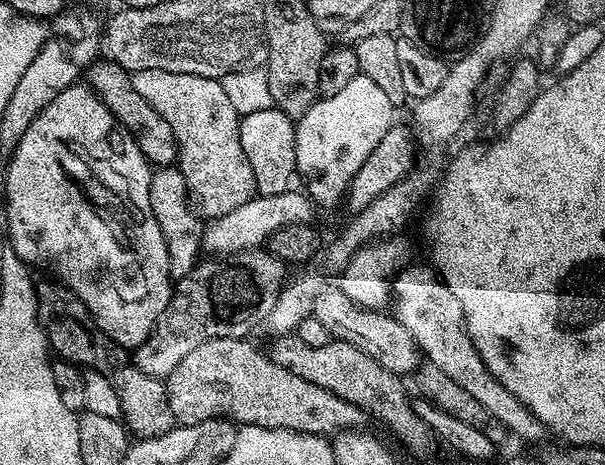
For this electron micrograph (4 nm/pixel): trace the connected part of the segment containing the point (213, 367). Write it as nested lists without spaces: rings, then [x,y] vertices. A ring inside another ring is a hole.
[[[216,338],[204,342],[204,346],[196,346],[196,350],[192,350],[192,354],[188,354],[188,358],[184,358],[184,362],[180,362],[180,366],[165,377],[168,406],[172,406],[172,414],[179,425],[229,418],[238,426],[255,424],[265,428],[287,428],[293,432],[307,432],[327,438],[351,426],[361,425],[358,423],[364,420],[364,414],[352,406],[352,402],[344,402],[344,398],[324,390],[324,386],[304,382],[304,378],[292,374],[292,370],[284,370],[284,366],[271,360],[265,351],[258,352],[257,346],[250,342],[246,338]]]

